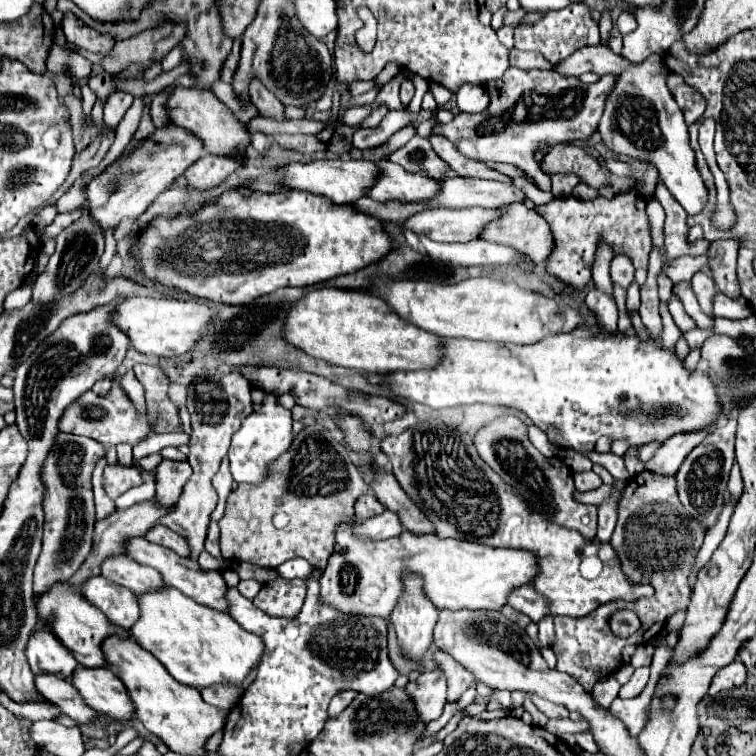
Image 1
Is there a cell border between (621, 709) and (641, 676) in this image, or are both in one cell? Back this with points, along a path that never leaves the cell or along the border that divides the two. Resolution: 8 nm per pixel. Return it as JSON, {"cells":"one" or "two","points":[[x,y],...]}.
{"cells":"two","points":[[619,697],[622,699],[636,698],[637,696],[639,696],[639,694],[641,694],[641,692],[643,692],[649,680]]}

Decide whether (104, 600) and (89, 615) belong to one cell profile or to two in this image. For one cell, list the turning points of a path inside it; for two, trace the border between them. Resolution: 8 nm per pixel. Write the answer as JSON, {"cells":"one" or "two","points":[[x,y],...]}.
{"cells":"two","points":[[81,592],[112,623],[129,630]]}

